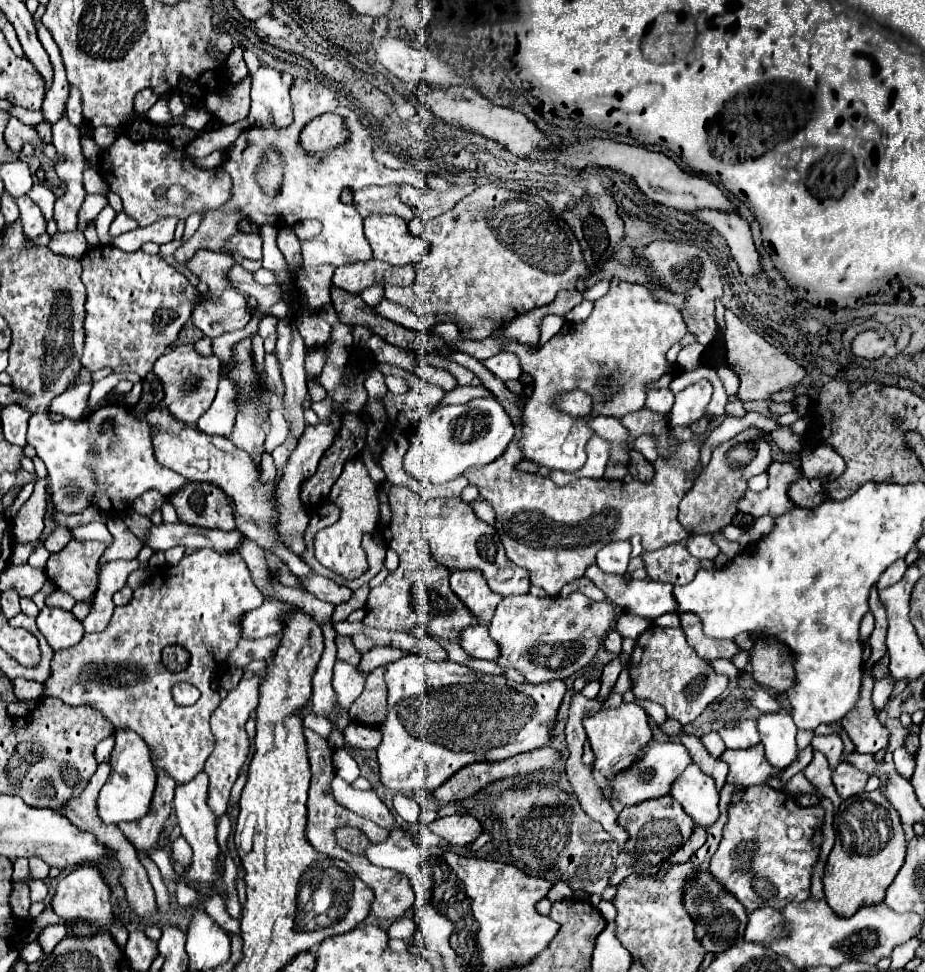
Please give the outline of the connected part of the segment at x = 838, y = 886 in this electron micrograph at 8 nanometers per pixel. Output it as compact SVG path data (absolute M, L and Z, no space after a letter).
M883 785L871 793L859 793L839 805L835 813L835 845L829 853L823 885L829 907L839 917L851 917L859 907L881 903L885 889L903 865L907 841L895 807L883 795Z

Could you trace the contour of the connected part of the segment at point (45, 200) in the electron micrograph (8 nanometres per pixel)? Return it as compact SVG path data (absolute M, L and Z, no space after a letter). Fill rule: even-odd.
M33 185L31 189L29 189L29 193L27 193L39 207L41 207L41 211L43 211L43 215L45 215L45 219L47 221L51 221L53 219L53 203L55 203L55 193L53 191L49 191L47 187L43 187L43 185Z

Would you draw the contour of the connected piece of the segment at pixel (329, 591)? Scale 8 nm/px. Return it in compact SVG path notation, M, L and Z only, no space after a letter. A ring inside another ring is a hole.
M309 575L309 577L301 577L305 589L309 593L313 593L317 599L321 601L327 601L327 603L347 603L353 595L353 591L345 585L339 585L335 583L333 579L329 577L321 577L321 575Z

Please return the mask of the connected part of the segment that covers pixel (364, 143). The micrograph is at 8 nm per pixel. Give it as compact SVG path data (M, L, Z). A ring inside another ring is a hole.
M295 79L291 83L291 103L293 103L293 123L287 127L277 127L277 125L267 125L267 127L249 127L245 129L233 145L229 145L229 157L221 165L223 171L227 171L233 179L233 191L231 197L225 205L219 209L209 209L201 213L201 225L199 231L195 233L193 241L187 241L181 245L173 257L175 263L185 267L193 255L199 249L211 249L211 251L221 251L225 253L225 243L229 237L239 233L239 223L241 221L253 221L257 227L263 225L275 225L275 227L287 227L295 225L297 221L303 219L319 219L323 223L323 231L319 237L307 241L303 245L303 263L305 267L315 267L315 265L345 265L347 261L369 261L371 259L371 247L367 241L363 219L355 210L353 205L341 202L340 195L343 189L359 191L369 185L383 185L383 183L409 183L423 187L425 177L417 175L409 169L389 169L381 163L375 161L373 157L373 135L367 125L363 125L361 117L357 115L355 107L341 107L337 101L337 93L323 85L317 79ZM321 113L339 113L349 125L349 141L342 146L335 147L328 151L322 158L307 155L301 145L299 145L299 131L301 127L313 119L315 115ZM269 145L275 145L287 159L287 179L281 187L281 193L269 201L259 187L255 185L255 167L261 161L263 149Z

